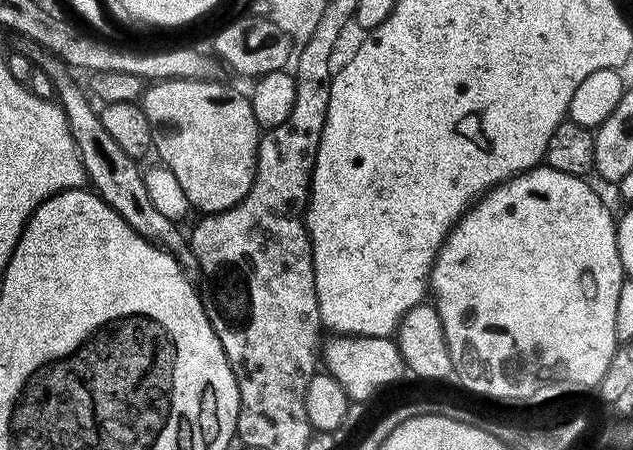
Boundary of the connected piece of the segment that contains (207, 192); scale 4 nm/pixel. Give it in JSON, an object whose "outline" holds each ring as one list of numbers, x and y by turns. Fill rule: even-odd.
{"outline":[[159,79,153,81,140,98,141,108,152,128,155,155,158,154,159,161,176,176,189,205,202,214,215,214,234,207,251,190,252,180,255,179,262,128,252,113,249,95,225,82]]}

